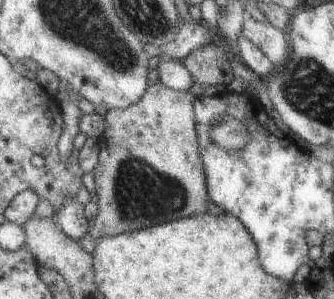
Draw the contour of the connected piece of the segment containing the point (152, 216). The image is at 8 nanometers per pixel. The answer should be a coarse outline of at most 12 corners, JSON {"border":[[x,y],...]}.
{"border":[[195,98],[107,110],[95,241],[205,212]]}

